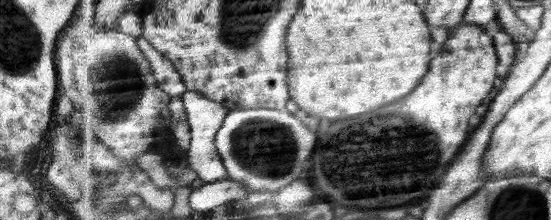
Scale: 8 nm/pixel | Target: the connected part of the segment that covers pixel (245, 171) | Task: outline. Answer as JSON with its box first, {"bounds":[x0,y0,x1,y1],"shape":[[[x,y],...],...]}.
{"bounds":[217,108,318,192],"shape":[[[248,108],[232,111],[225,120],[217,136],[217,149],[226,163],[230,178],[243,182],[251,192],[280,192],[292,182],[298,180],[304,172],[304,164],[310,160],[318,144],[318,134],[312,132],[298,116],[287,109]]]}

